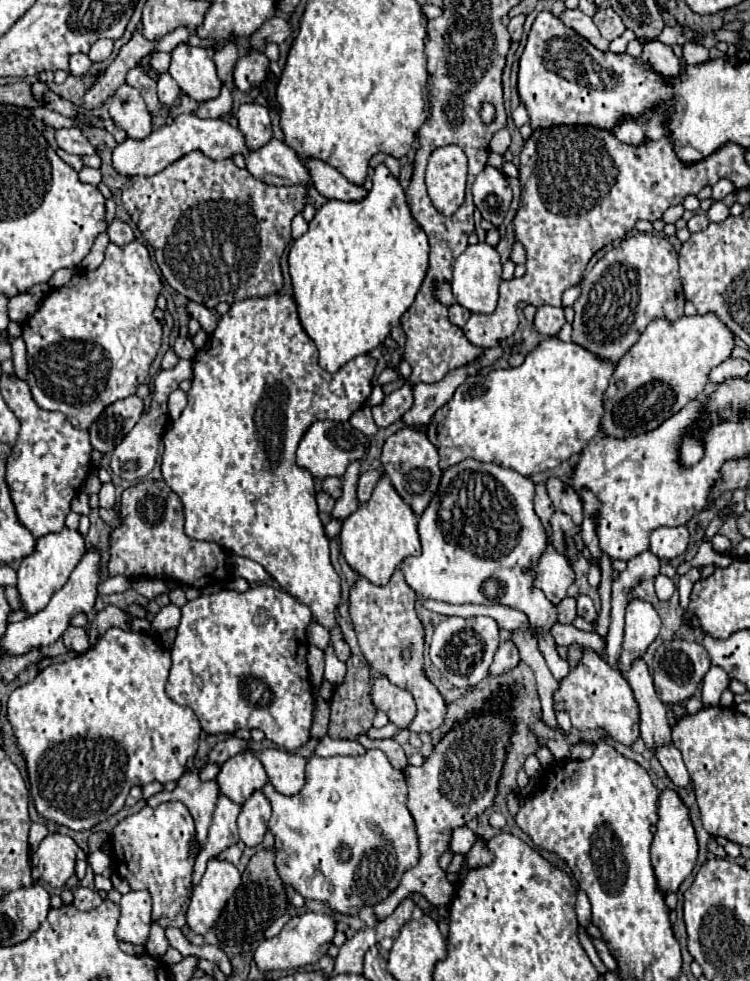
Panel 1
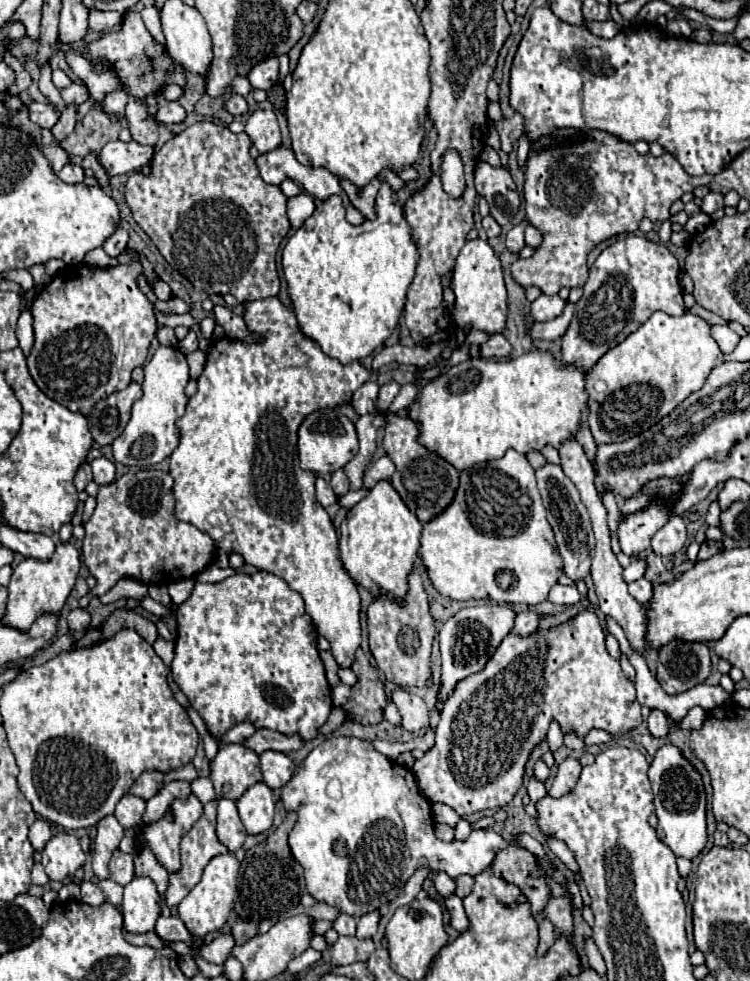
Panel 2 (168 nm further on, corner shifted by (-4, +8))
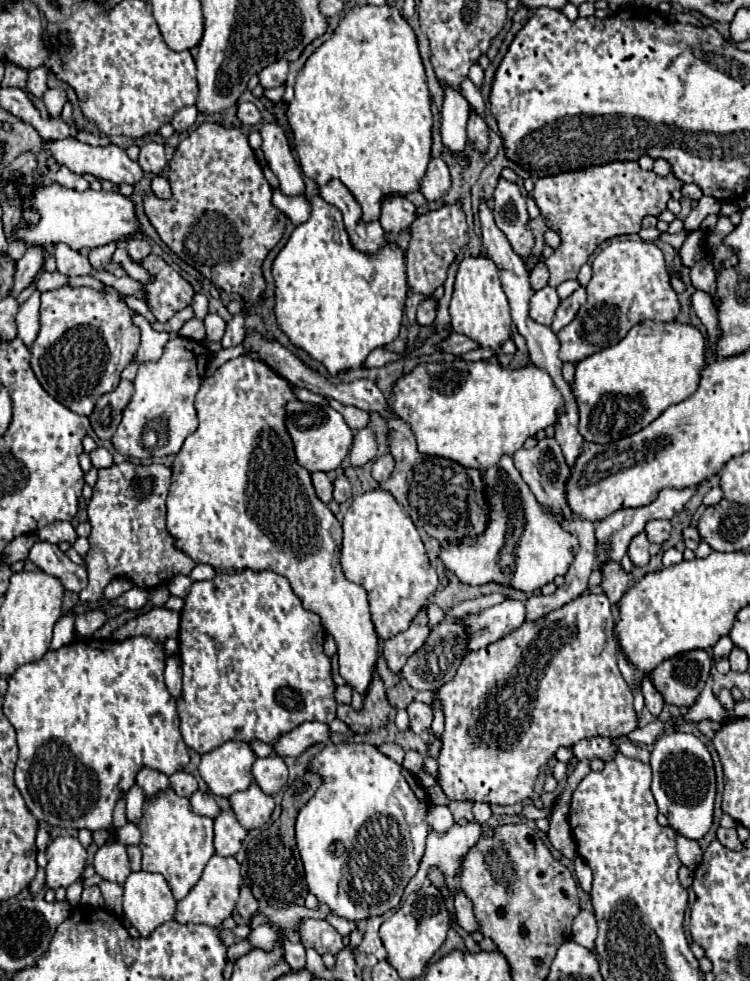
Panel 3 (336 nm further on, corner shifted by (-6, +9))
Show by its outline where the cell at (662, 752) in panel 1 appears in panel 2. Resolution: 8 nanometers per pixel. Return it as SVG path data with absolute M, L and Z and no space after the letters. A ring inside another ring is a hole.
M652 709L650 711L650 717L648 717L648 731L654 735L654 737L668 737L670 735L670 723L668 723L668 717L658 711L658 709Z

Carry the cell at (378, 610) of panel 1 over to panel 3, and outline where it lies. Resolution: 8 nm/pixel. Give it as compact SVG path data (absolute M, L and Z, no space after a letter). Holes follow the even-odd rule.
M420 610L418 616L414 618L412 626L406 632L402 632L402 634L384 642L384 652L382 654L384 654L392 672L400 672L400 668L406 664L408 656L424 646L424 642L428 638L428 632L430 632L430 628L426 628L426 622L428 622L426 620L426 610Z

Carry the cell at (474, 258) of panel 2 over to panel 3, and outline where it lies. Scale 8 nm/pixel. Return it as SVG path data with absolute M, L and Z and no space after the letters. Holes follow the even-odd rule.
M470 256L460 262L450 300L450 326L454 332L472 338L480 348L498 350L510 338L510 308L500 284L498 268L492 260L484 256Z

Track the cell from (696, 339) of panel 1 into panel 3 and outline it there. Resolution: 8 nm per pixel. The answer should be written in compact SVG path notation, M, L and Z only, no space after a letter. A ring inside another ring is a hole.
M644 320L616 346L576 364L572 392L578 404L578 432L586 442L616 442L656 420L668 406L692 396L704 368L704 338L698 328L678 322Z

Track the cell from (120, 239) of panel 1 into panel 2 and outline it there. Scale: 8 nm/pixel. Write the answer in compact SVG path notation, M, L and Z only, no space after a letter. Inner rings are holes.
M116 227L116 231L106 239L106 243L102 245L102 249L110 255L110 257L116 257L120 255L128 245L128 231L124 227Z

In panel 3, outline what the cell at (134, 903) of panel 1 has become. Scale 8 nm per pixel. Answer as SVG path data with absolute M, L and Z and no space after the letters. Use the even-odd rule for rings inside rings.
M132 872L124 882L124 914L140 936L150 936L160 924L174 918L176 900L164 876Z

